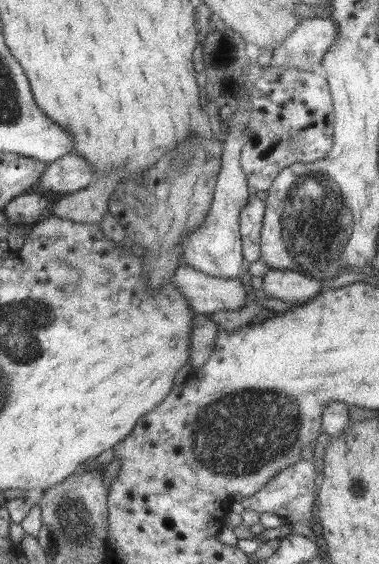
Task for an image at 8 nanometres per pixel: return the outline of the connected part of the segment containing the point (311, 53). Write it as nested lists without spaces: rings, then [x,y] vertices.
[[[306,17],[294,27],[282,42],[280,48],[276,48],[271,57],[271,66],[280,68],[298,68],[300,70],[319,70],[322,57],[328,52],[328,48],[337,37],[337,24],[327,17]]]

